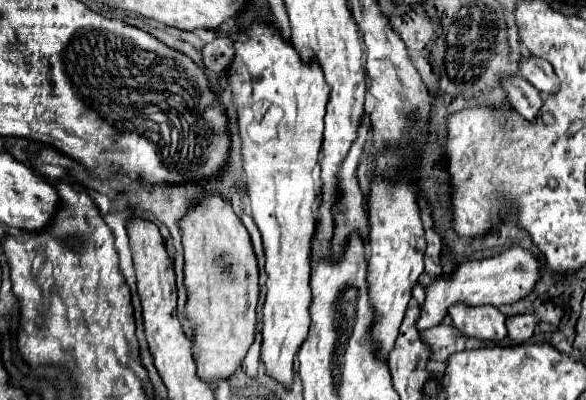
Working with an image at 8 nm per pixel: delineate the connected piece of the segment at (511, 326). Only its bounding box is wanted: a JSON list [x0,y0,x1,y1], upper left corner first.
[507,315,535,345]

